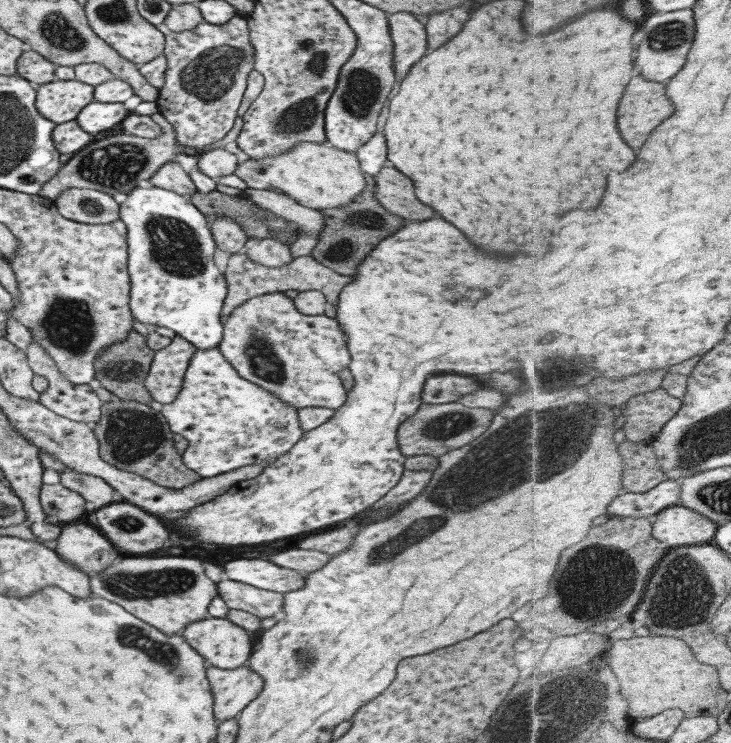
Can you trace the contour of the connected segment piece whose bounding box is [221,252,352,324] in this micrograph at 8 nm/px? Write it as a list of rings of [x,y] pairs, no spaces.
[[[244,252],[231,254],[224,276],[228,285],[227,297],[221,310],[221,321],[224,324],[229,323],[228,316],[237,306],[240,306],[242,302],[249,301],[250,298],[257,297],[259,294],[284,293],[290,289],[296,289],[298,292],[320,291],[327,302],[337,305],[341,290],[352,280],[351,276],[334,272],[331,268],[312,258],[311,255],[293,257],[288,264],[270,268],[250,260],[250,257]]]

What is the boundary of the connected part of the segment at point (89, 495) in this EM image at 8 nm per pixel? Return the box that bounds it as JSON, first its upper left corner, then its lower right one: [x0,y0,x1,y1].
[39,452,119,512]

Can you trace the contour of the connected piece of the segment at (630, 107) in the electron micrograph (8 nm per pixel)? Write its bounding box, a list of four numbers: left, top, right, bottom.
[620,76,674,148]

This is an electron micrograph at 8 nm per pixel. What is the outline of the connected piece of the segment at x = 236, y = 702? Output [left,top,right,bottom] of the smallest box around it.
[206,664,264,723]

